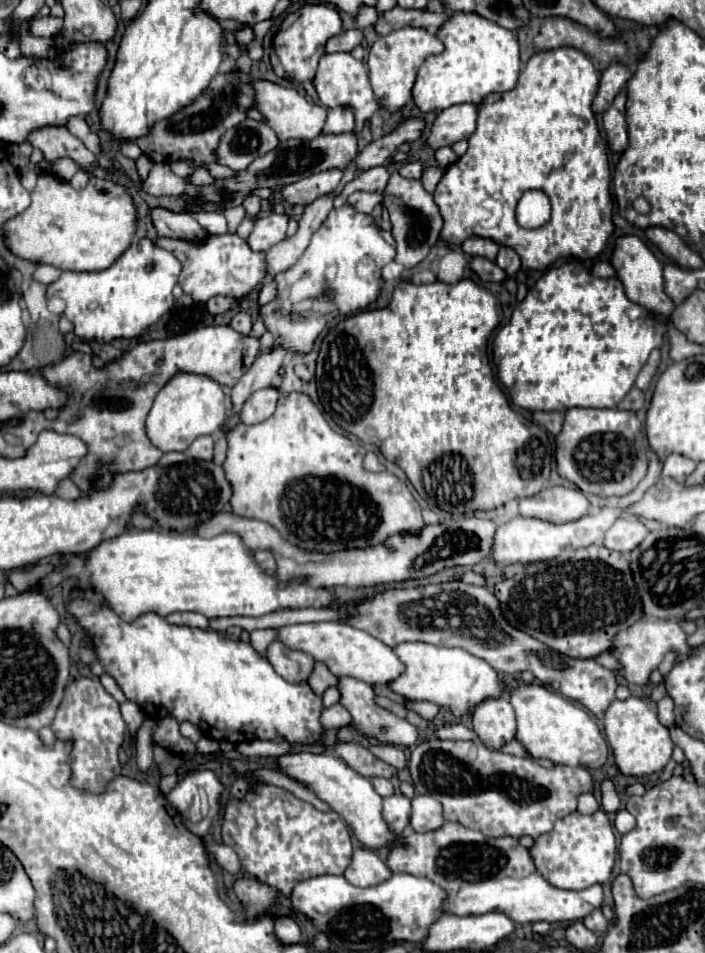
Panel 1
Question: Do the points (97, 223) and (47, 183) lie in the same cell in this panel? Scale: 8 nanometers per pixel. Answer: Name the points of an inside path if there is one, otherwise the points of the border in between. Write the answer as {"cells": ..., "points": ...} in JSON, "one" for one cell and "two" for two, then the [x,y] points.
{"cells":"one","points":[[92,223]]}

